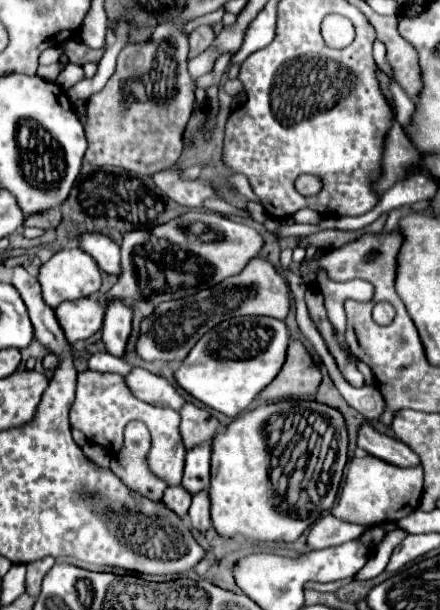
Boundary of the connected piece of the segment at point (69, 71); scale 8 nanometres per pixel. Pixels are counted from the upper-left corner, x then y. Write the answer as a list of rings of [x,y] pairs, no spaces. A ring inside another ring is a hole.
[[[68,63],[67,68],[57,76],[55,84],[61,86],[63,90],[69,90],[73,84],[77,84],[79,80],[84,79],[84,71],[81,66],[73,63]]]

